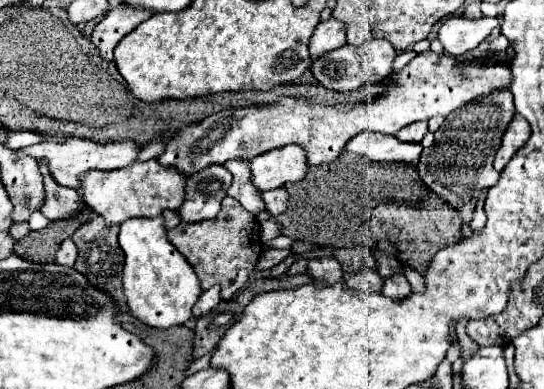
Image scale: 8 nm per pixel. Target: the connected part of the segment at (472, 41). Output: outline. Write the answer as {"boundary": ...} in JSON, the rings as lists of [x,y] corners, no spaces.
{"boundary":[[[449,17],[441,25],[437,39],[443,43],[449,55],[463,55],[487,39],[497,25],[499,21],[495,17],[483,17],[477,21],[465,17]]]}

